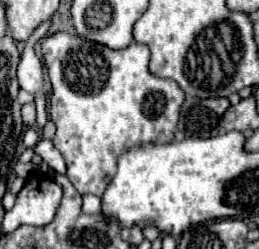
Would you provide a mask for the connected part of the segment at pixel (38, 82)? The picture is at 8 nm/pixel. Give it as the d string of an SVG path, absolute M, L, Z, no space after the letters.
M50 20L42 23L27 40L25 51L21 53L19 69L17 69L17 79L19 79L21 89L25 89L33 95L43 93L43 65L41 65L41 59L35 55L34 45L46 35L50 24Z

